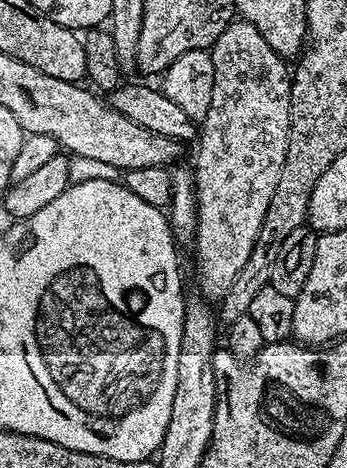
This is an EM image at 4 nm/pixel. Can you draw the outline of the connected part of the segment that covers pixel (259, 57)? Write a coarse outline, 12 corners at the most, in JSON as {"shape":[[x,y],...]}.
{"shape":[[234,19],[199,124],[197,284],[247,266],[289,141],[291,68]]}

